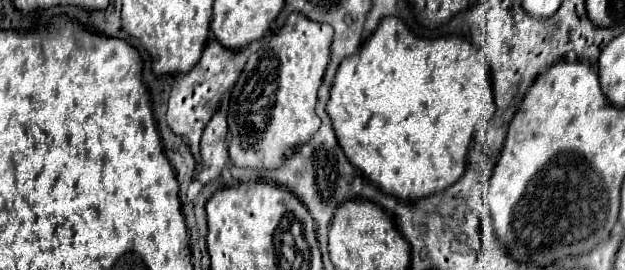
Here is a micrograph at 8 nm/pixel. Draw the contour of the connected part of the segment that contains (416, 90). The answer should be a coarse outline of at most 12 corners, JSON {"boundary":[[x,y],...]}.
{"boundary":[[385,17],[325,111],[391,197],[465,173],[495,113],[466,38]]}

